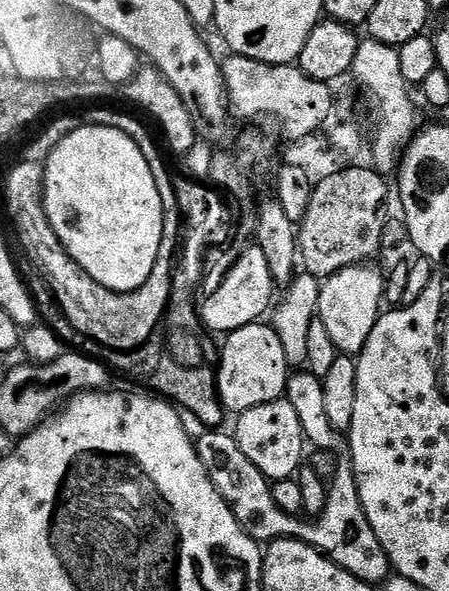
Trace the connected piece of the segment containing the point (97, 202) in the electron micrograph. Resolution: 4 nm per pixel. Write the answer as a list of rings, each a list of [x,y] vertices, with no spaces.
[[[78,125],[74,131],[67,133],[63,141],[49,154],[49,160],[45,163],[45,186],[43,188],[43,202],[45,212],[49,218],[51,229],[57,235],[58,241],[64,247],[65,252],[72,257],[92,277],[112,291],[134,291],[151,277],[151,269],[155,269],[155,261],[159,257],[159,245],[163,241],[163,197],[159,197],[159,185],[155,185],[155,176],[151,174],[151,165],[147,165],[147,157],[143,157],[143,149],[127,137],[119,129],[107,129],[106,127],[91,127]]]

